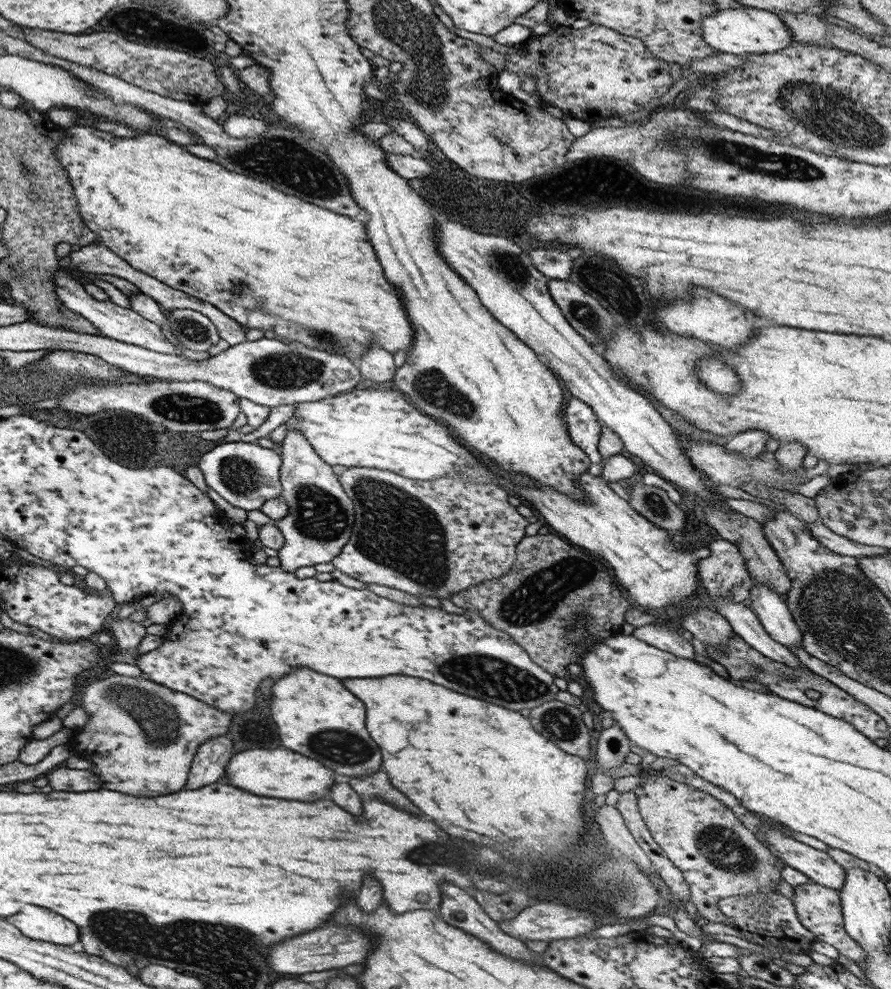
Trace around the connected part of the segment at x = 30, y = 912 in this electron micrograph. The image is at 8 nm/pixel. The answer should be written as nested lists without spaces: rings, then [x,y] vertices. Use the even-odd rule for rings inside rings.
[[[26,906],[22,912],[6,920],[20,928],[24,937],[31,940],[61,946],[79,946],[78,928],[60,914],[54,914],[46,908]]]

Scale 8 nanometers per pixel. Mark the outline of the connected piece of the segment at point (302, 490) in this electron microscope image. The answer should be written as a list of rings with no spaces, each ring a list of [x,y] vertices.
[[[288,430],[280,444],[279,482],[289,510],[287,516],[275,521],[284,536],[283,547],[279,550],[279,567],[284,572],[293,573],[304,566],[332,562],[350,540],[357,525],[354,504],[341,486],[338,473],[318,457],[302,432]]]

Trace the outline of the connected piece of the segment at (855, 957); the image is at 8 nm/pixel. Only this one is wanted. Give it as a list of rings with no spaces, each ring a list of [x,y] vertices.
[[[808,882],[794,888],[792,896],[799,921],[808,931],[815,935],[817,940],[832,945],[840,955],[857,963],[865,971],[865,953],[862,948],[847,934],[844,929],[843,912],[841,910],[841,898],[839,891],[822,886],[821,884]]]

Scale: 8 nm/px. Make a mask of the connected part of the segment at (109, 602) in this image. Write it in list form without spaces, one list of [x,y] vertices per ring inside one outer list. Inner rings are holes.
[[[10,559],[2,564],[8,576],[8,606],[16,606],[16,610],[7,610],[8,616],[20,624],[43,630],[56,640],[76,642],[88,639],[104,630],[106,620],[117,610],[118,603],[113,596],[87,594],[75,586],[66,586],[54,569]]]

